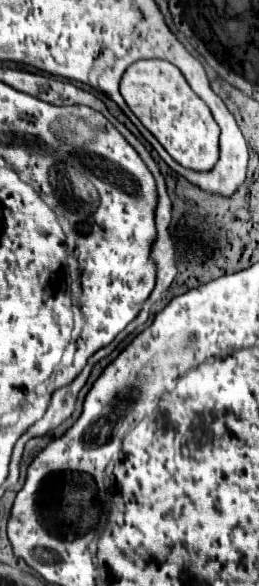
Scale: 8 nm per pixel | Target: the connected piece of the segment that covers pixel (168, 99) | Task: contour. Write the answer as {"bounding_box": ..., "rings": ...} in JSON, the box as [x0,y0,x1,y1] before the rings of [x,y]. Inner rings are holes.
{"bounding_box":[120,60,220,170],"rings":[[[166,60],[134,62],[122,76],[120,92],[136,118],[182,166],[192,170],[210,170],[216,164],[220,128],[214,122],[210,108],[194,94],[174,64]]]}

